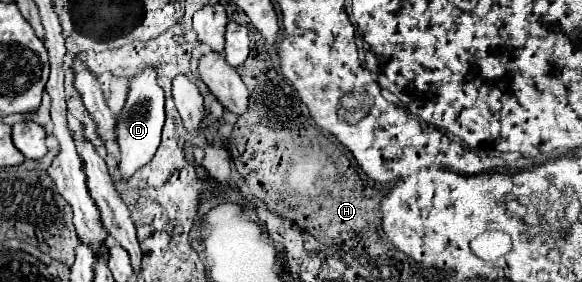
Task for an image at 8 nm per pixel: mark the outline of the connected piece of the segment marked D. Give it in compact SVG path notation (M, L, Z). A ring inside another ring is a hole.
M144 69L140 71L130 87L126 105L122 113L118 115L116 123L116 135L120 145L120 175L122 179L128 179L132 173L136 173L144 163L152 159L160 145L160 133L164 125L164 91L156 83L156 69Z

